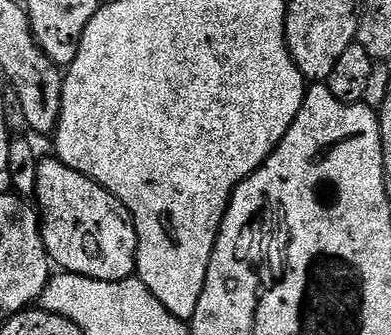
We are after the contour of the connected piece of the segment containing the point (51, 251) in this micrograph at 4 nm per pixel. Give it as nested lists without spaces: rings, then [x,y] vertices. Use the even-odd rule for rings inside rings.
[[[54,156],[45,157],[37,168],[37,184],[35,194],[37,210],[41,215],[43,243],[47,256],[60,271],[68,274],[80,274],[93,280],[120,282],[136,273],[135,254],[139,250],[139,241],[135,231],[135,221],[131,213],[105,188],[98,186],[92,178],[86,178],[81,172],[69,168]]]

